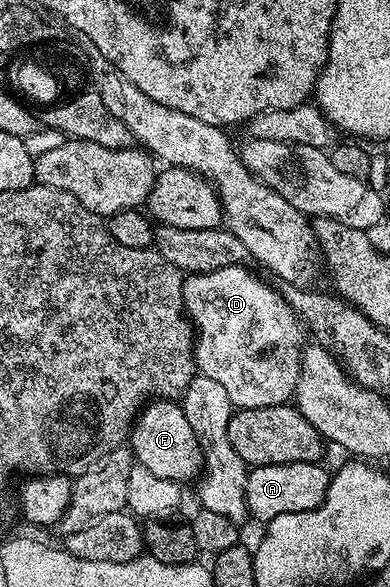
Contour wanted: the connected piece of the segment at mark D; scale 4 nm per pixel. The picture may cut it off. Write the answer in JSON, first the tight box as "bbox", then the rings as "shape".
{"bbox":[183,264,305,409],"shape":[[[241,264],[183,277],[183,308],[195,335],[195,368],[202,376],[213,379],[213,383],[221,383],[235,409],[285,405],[295,395],[295,384],[301,372],[305,329],[278,288],[270,280],[262,281],[247,268],[246,264]]]}

